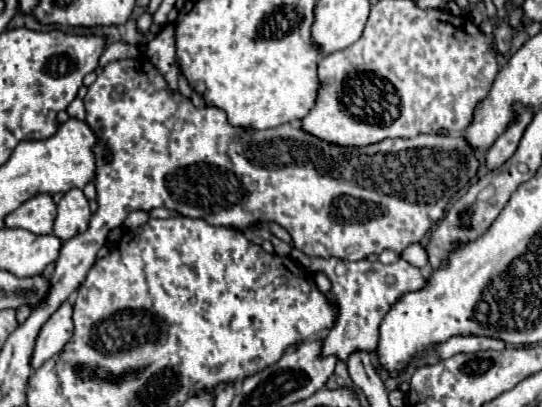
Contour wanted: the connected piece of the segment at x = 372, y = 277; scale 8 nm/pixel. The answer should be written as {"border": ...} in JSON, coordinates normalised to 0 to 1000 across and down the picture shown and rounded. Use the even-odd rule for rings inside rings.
{"border":[[[559,634],[563,658],[570,668],[600,668],[611,688],[611,717],[607,742],[618,752],[618,796],[596,830],[592,875],[622,875],[629,889],[640,889],[644,875],[655,860],[692,870],[699,845],[699,796],[707,791],[710,771],[721,762],[721,752],[747,722],[780,713],[788,703],[788,683],[777,668],[777,658],[755,649],[751,639],[736,634],[729,649],[703,649],[662,639],[662,644],[637,644],[640,673],[622,678],[618,673],[618,634],[596,639],[596,634]]]}

